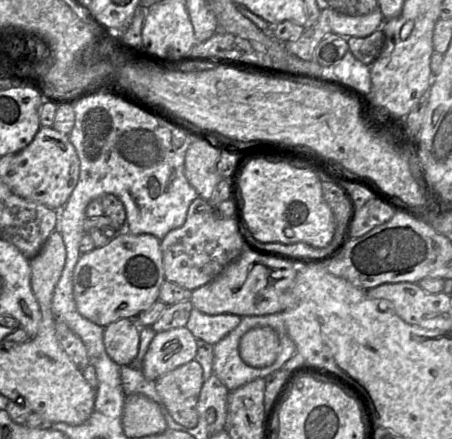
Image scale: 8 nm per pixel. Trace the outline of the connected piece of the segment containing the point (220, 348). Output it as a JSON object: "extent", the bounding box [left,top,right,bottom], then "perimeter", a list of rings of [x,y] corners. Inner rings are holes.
{"extent":[213,313,296,391],"perimeter":[[[274,313],[261,316],[244,316],[239,325],[227,334],[218,343],[213,345],[213,374],[227,387],[229,391],[233,391],[257,378],[265,378],[269,374],[283,367],[285,362],[296,353],[296,346],[293,340],[289,337],[282,313]],[[255,327],[270,327],[274,329],[279,337],[280,346],[279,353],[273,364],[266,367],[251,367],[244,363],[239,354],[239,343],[241,337],[250,329]]]}

